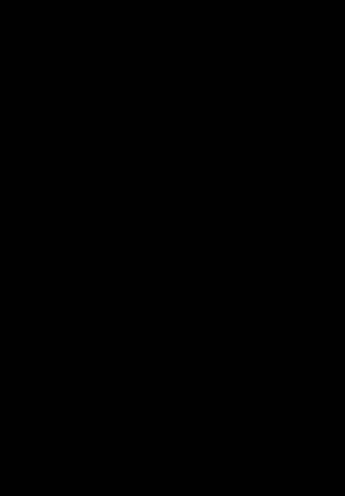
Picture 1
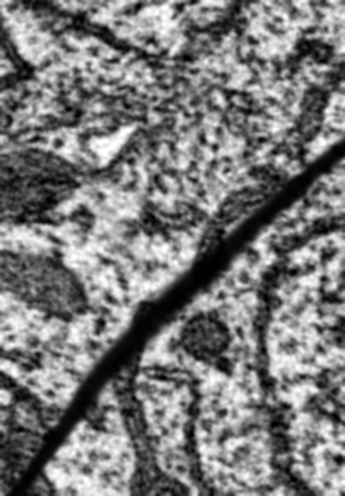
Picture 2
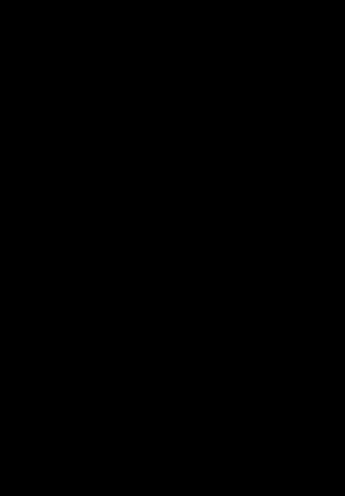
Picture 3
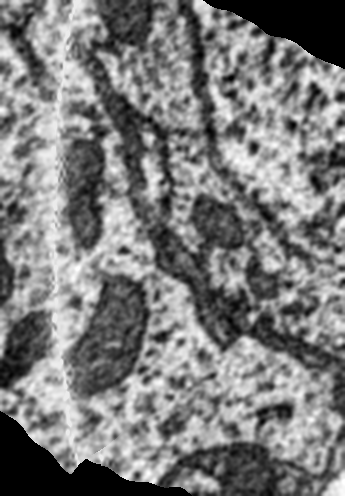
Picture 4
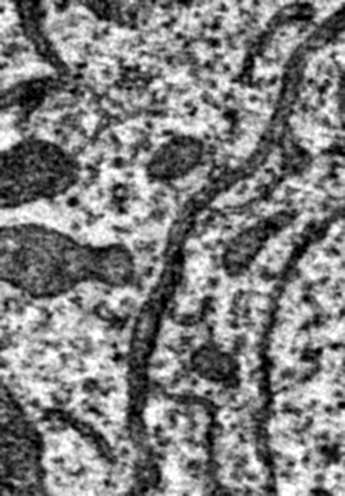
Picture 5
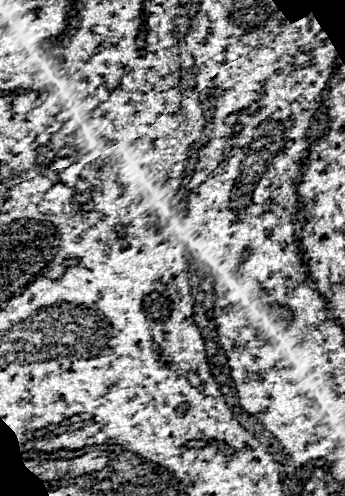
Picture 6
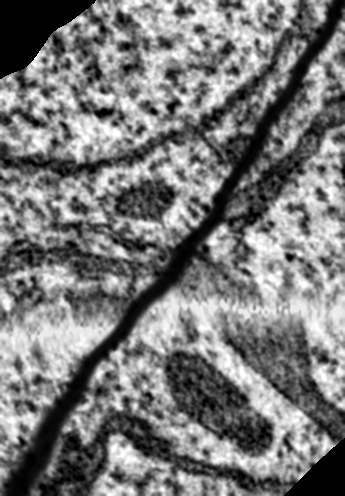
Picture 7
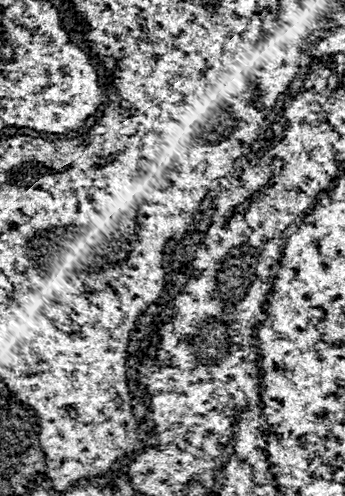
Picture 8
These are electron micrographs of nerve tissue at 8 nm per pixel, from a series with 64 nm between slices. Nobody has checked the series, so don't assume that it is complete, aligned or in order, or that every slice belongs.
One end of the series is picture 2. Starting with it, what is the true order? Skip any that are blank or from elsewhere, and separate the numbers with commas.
2, 6, 5, 7, 4, 8

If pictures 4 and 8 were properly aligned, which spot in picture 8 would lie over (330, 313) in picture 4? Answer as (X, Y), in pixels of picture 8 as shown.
(196, 401)

